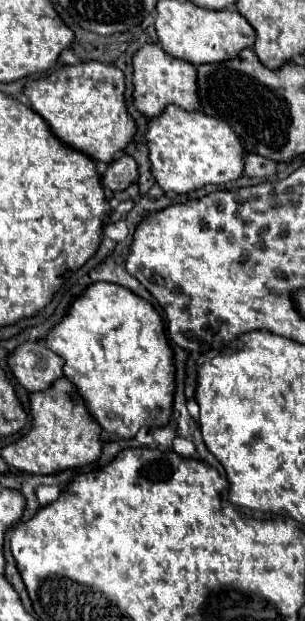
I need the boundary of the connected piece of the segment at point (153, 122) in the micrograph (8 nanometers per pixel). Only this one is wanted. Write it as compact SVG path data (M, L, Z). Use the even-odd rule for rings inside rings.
M166 105L158 117L152 117L146 127L150 153L150 171L164 191L190 193L206 183L226 183L242 177L244 149L222 119L208 117L198 111L184 111L176 105Z

